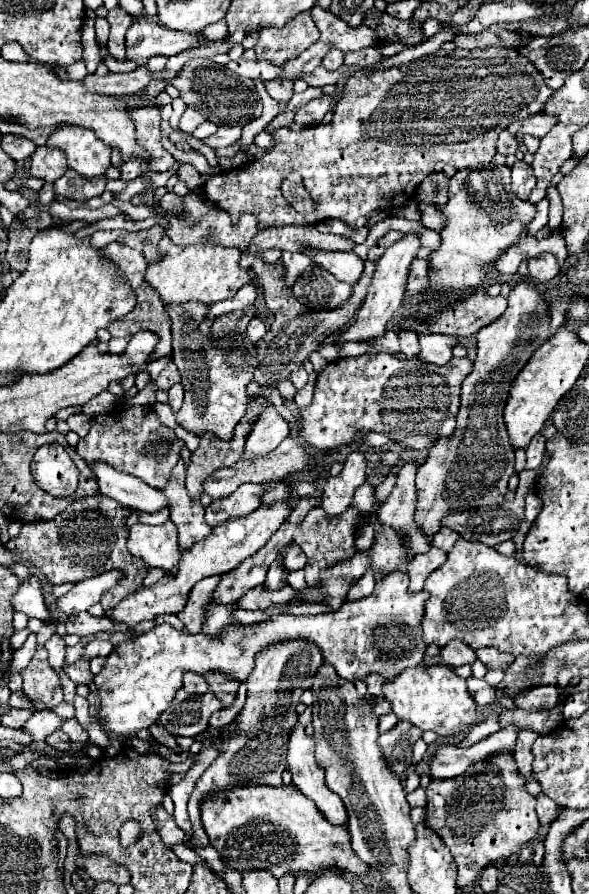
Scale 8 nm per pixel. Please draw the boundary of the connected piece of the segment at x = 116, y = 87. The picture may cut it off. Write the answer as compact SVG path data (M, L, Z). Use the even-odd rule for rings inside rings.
M140 66L132 72L126 74L106 74L106 76L96 76L96 74L88 74L82 84L86 84L86 88L90 88L90 92L102 92L106 96L134 96L138 94L142 88L148 86L148 82L152 78L160 78L160 76L170 76L174 78L174 72L154 72L150 74L146 70L146 66Z

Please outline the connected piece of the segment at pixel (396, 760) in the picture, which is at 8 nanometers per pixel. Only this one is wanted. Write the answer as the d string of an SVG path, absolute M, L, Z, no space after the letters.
M400 720L390 732L380 734L378 746L382 748L382 754L394 774L404 776L406 770L412 766L412 746L420 736L422 730L406 720Z

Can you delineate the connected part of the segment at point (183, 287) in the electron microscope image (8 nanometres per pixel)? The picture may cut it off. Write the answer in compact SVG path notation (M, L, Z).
M170 244L160 260L148 264L146 268L146 284L150 284L158 294L160 300L170 304L186 304L186 302L202 302L212 306L220 300L232 298L240 286L252 282L246 270L240 270L240 248L226 248L222 244L194 244L194 246L176 246Z

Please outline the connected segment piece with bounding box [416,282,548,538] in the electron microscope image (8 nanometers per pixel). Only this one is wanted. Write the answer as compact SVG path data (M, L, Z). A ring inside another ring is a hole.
M518 282L508 294L506 312L494 320L494 324L476 334L478 356L474 360L474 370L462 382L456 430L450 438L440 438L432 446L416 476L416 522L424 528L428 538L440 530L440 520L448 512L462 512L502 502L508 490L508 478L514 474L514 448L508 442L504 424L504 406L508 398L506 386L512 384L532 352L548 340L546 312L546 302L536 286Z

